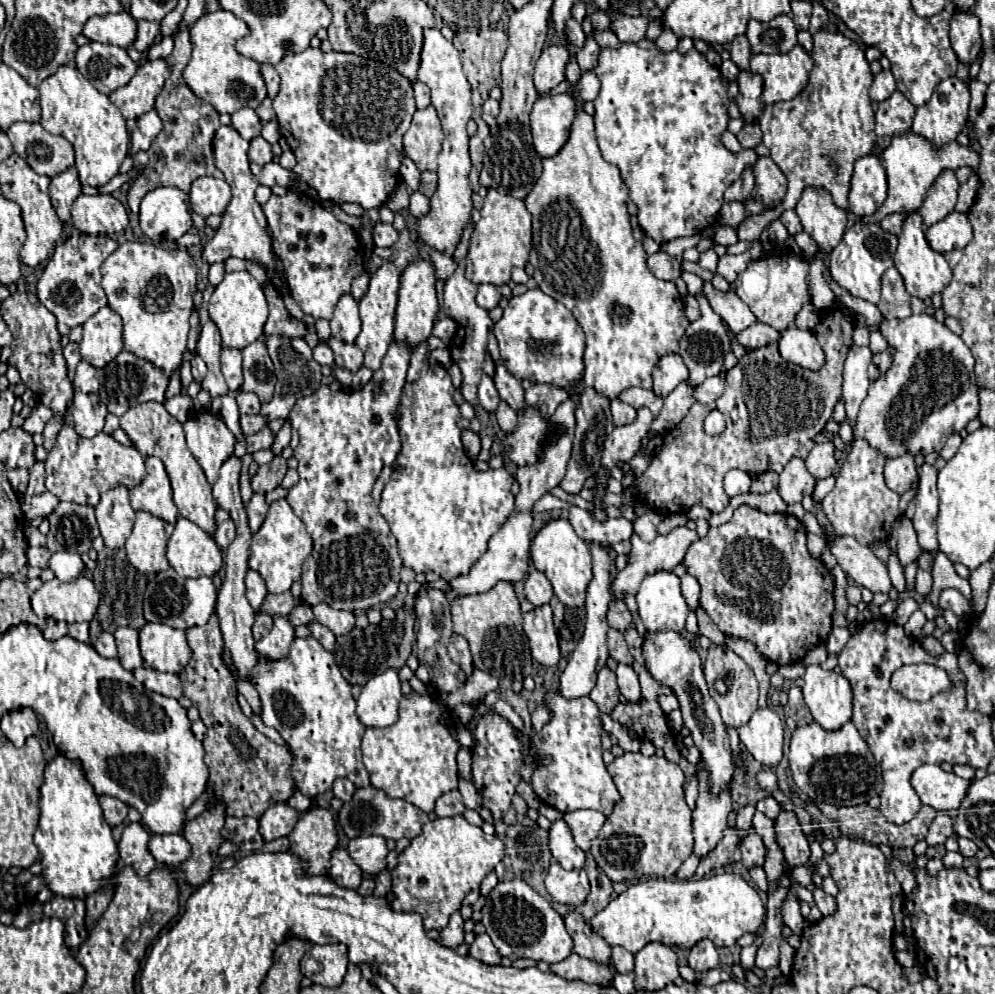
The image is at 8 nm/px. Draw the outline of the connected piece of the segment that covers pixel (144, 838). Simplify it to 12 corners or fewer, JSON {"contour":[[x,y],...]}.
{"contour":[[128,823],[118,843],[120,859],[140,877],[156,867],[148,851],[152,833]]}

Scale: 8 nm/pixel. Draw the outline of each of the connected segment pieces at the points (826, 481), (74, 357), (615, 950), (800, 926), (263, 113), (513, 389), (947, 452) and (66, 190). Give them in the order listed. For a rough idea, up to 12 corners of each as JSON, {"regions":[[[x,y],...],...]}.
{"regions":[[[834,475],[818,479],[814,499],[822,501],[832,491]],[[68,343],[64,357],[68,361],[68,377],[72,381],[76,365],[82,361],[78,345]],[[612,947],[618,973],[634,969],[634,955],[623,947]],[[788,895],[782,911],[792,933],[802,935],[806,919],[800,915],[798,897]],[[266,96],[256,109],[262,122],[275,118],[272,100]],[[496,361],[494,383],[512,409],[524,407],[524,389],[504,361]],[[952,433],[946,441],[940,457],[952,459],[958,451],[962,437]],[[72,165],[50,181],[50,199],[62,221],[80,195],[78,169]]]}

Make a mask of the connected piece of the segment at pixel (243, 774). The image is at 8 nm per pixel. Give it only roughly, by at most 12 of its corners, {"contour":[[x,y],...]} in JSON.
{"contour":[[218,615],[186,629],[182,691],[210,787],[234,817],[294,793],[292,753],[254,729],[222,661]]}

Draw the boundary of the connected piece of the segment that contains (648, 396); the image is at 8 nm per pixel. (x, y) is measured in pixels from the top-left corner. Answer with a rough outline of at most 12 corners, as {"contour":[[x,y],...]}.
{"contour":[[628,389],[620,401],[640,409],[648,407],[654,415],[662,409],[662,397],[646,389]]}

